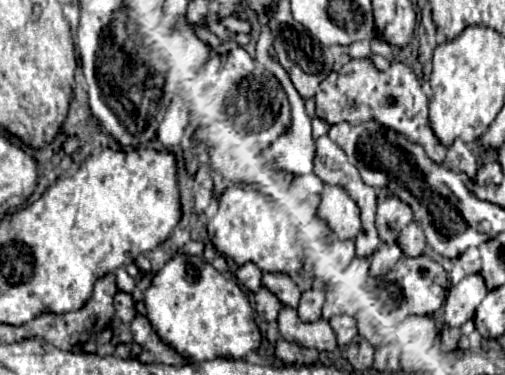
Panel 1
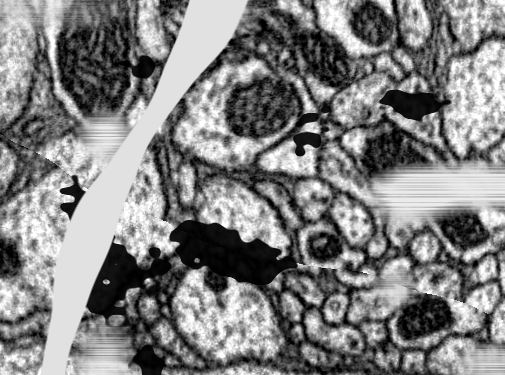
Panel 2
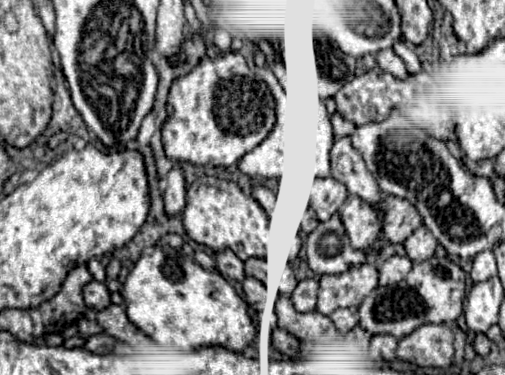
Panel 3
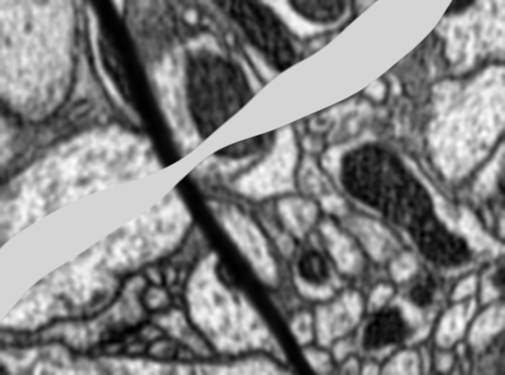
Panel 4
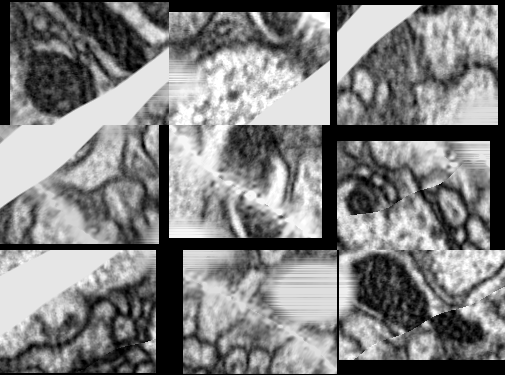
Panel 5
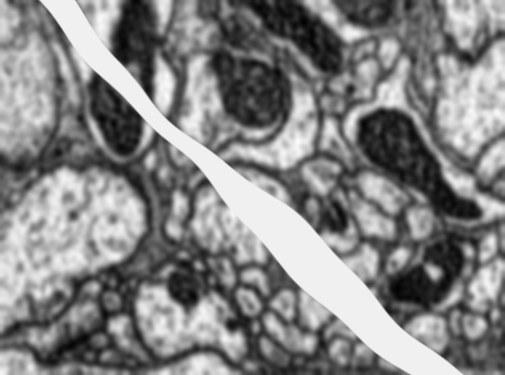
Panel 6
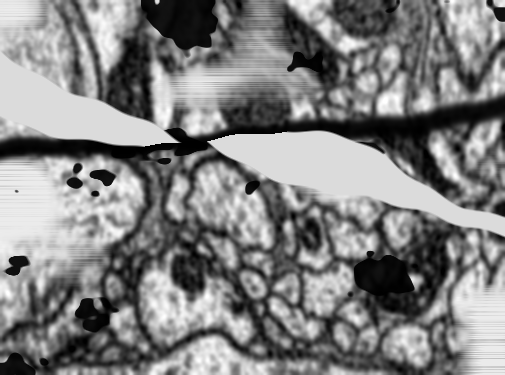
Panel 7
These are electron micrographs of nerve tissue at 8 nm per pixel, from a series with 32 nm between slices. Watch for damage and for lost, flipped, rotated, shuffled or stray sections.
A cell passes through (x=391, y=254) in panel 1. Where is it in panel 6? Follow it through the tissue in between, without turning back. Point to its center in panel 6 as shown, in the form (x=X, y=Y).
(x=399, y=258)

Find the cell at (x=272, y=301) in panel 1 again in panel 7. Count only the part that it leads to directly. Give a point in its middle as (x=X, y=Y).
(x=253, y=284)

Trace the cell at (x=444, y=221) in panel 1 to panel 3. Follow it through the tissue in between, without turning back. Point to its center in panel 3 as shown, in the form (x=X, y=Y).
(x=461, y=209)

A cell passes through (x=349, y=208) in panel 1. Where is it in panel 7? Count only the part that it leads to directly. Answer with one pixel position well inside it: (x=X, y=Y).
(x=351, y=244)

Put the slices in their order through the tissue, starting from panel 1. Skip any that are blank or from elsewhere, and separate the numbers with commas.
1, 2, 3, 4, 5, 6, 7

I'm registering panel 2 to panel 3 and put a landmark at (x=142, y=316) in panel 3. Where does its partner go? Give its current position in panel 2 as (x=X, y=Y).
(x=188, y=328)

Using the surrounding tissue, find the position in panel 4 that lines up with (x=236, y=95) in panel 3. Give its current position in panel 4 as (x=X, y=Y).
(x=215, y=90)

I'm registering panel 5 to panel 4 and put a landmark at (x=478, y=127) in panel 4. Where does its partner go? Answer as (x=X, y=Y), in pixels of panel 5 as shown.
(x=485, y=250)

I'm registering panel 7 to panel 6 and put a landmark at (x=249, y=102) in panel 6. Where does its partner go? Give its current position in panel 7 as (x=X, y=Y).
(x=251, y=114)

